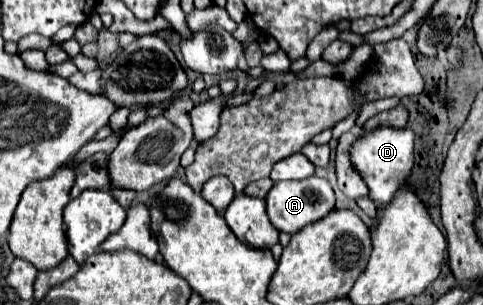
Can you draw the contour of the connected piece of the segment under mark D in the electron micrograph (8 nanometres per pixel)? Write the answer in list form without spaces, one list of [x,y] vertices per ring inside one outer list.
[[[389,126],[373,128],[369,132],[363,132],[353,142],[353,146],[349,148],[349,154],[355,170],[361,174],[361,178],[369,188],[369,196],[379,204],[387,204],[393,198],[395,190],[399,188],[399,182],[411,174],[413,132],[407,128],[389,128]]]

